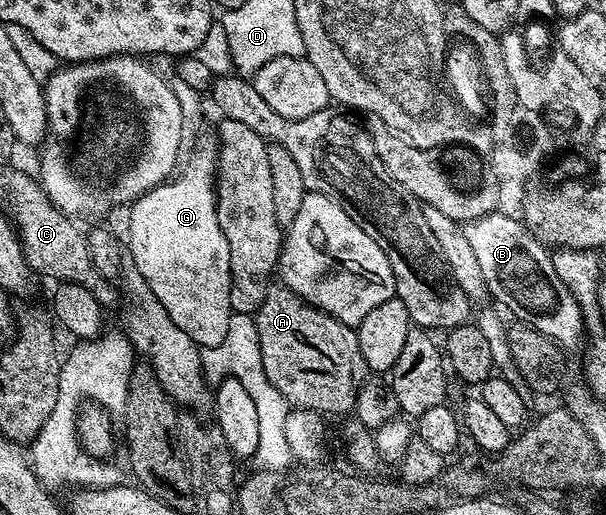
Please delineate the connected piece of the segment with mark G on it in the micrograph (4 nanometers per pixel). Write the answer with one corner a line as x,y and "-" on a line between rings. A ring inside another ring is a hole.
213,147
198,148
194,152
194,157
187,162
186,169
175,180
170,178
158,184
152,190
144,193
143,196
139,196
128,208
128,211
130,211
130,248
128,244
128,254
134,259
136,270
140,270
140,274
144,274
144,282
148,282
148,286
152,286
152,294
156,294
156,298
160,298
164,310
168,310
168,318
172,318
172,322
176,322
176,326
180,326
180,330
184,330
184,334
188,334
188,338
192,338
192,342
196,342
202,348
211,348
220,342
224,342
224,338
228,334
228,322
232,315
230,310
230,255
228,254
228,238
224,238
224,234
218,225
216,206
214,205
215,195
215,149

